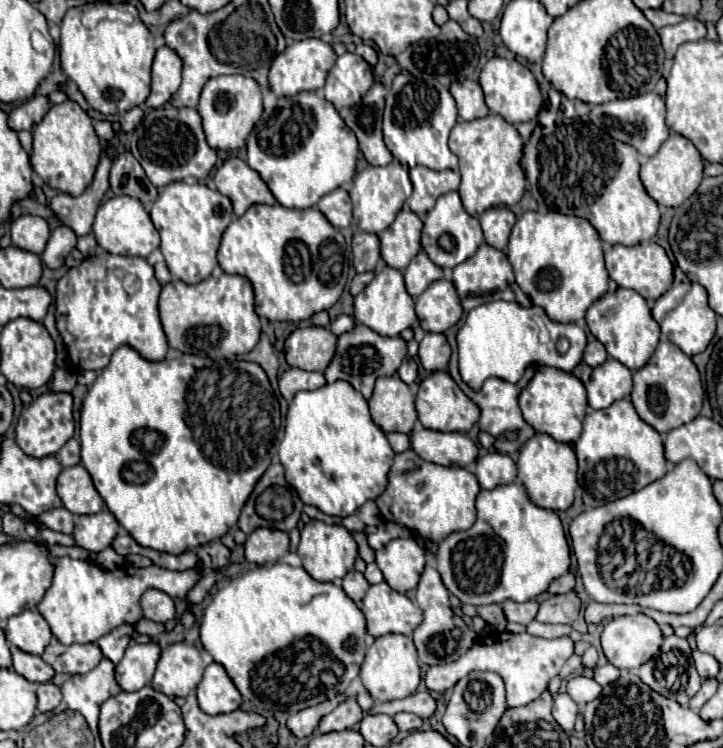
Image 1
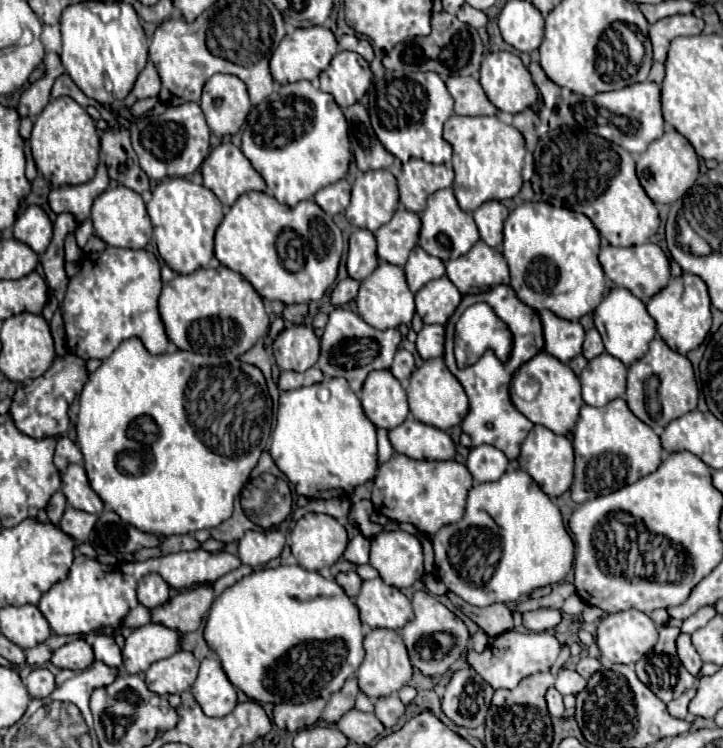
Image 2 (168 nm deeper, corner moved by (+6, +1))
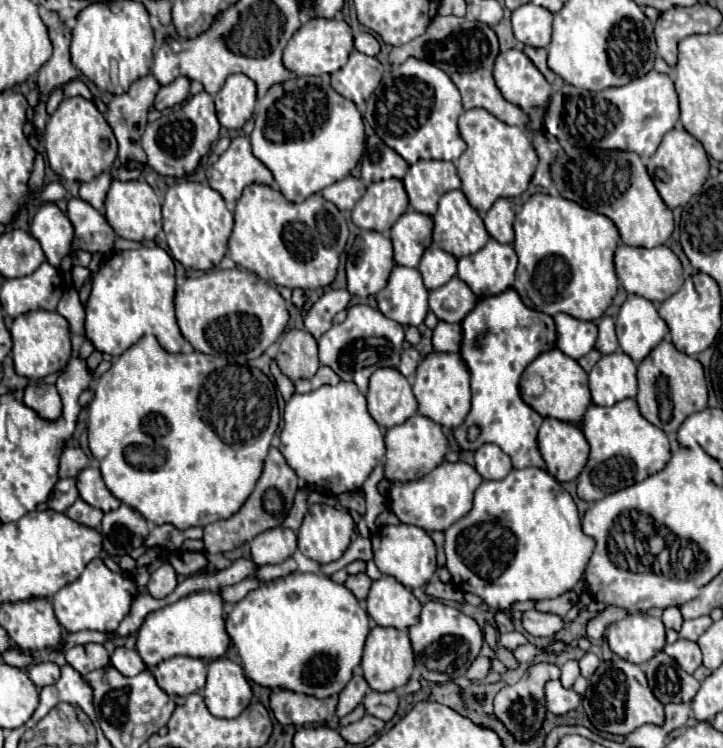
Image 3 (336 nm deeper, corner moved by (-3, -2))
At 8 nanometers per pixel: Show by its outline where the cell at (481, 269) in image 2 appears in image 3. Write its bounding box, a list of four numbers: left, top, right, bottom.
[457,239,517,297]

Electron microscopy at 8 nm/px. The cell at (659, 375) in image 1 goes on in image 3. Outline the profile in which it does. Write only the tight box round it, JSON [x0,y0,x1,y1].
[637,339,707,433]

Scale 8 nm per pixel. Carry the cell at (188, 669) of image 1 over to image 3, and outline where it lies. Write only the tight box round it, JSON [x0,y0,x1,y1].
[153,657,207,697]

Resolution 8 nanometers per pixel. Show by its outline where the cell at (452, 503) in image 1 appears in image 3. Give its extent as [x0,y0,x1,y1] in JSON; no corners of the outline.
[389,463,481,531]

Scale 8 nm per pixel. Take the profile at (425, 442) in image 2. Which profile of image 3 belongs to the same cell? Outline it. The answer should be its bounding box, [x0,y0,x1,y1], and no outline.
[385,413,447,483]

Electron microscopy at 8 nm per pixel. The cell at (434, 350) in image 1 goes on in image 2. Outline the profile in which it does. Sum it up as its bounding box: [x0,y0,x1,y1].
[416,324,444,360]

